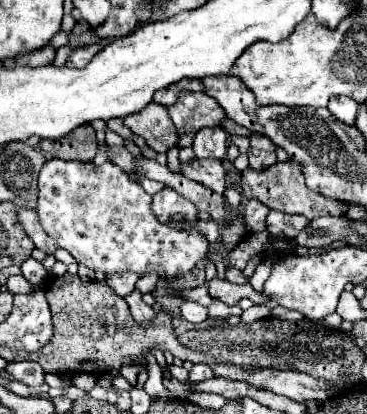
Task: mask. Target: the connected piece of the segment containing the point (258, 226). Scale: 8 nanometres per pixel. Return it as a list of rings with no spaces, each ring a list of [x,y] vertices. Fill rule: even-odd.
[[[250,199],[245,205],[244,219],[250,232],[260,232],[265,229],[269,208],[260,201]]]

